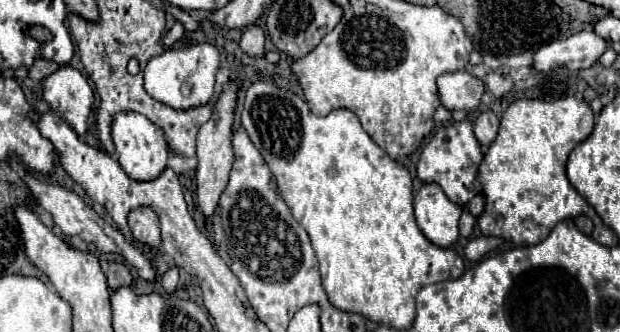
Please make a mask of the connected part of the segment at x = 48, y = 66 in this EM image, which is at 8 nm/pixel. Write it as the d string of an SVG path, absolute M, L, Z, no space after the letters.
M39 56L39 58L33 62L33 66L29 68L29 78L35 80L35 82L41 82L41 80L47 78L49 74L53 74L57 68L59 68L59 64L55 64L55 62L45 60L45 58Z

